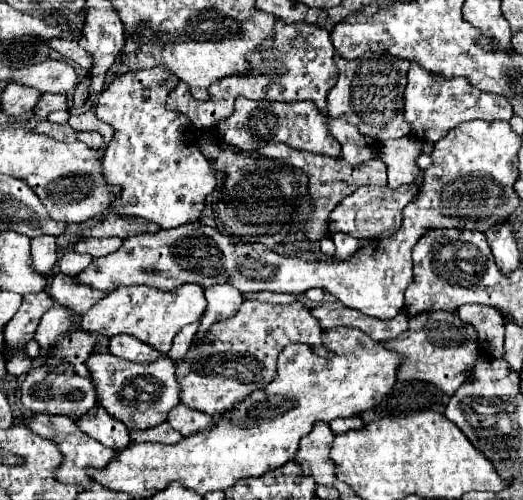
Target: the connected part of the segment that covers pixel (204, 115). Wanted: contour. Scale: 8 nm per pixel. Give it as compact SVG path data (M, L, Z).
M279 23L275 27L273 43L267 43L261 49L261 55L253 55L253 75L241 75L241 77L229 77L221 79L221 83L213 83L209 87L209 93L213 99L207 103L193 99L189 95L189 89L185 83L179 83L167 97L167 107L177 109L183 115L191 119L191 123L197 129L211 129L219 121L227 119L233 113L233 103L239 95L247 99L267 99L267 101L313 101L317 109L325 115L325 95L329 87L337 81L337 67L333 63L335 47L331 43L331 37L327 31L321 31L319 27L309 27L307 23Z

